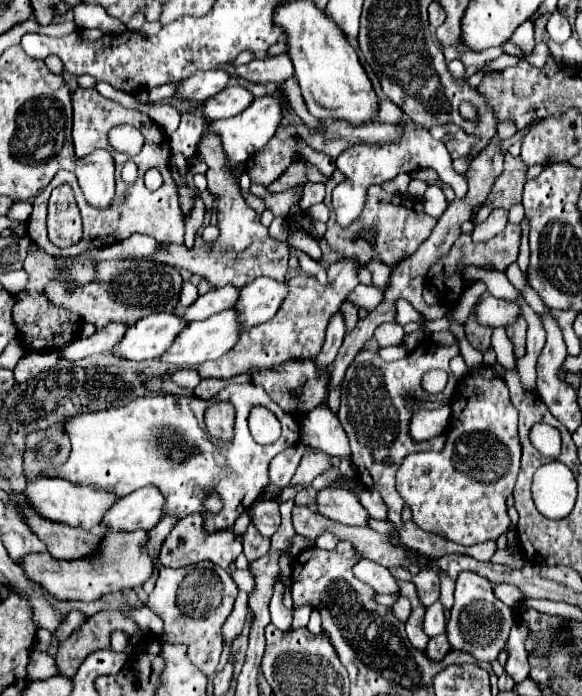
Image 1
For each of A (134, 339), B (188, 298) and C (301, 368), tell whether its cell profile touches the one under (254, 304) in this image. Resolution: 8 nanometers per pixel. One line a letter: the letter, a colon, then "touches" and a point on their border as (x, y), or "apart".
A: apart
B: apart
C: apart

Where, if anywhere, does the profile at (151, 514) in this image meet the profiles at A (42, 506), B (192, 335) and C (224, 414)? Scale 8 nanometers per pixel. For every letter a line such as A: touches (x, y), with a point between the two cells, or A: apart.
A: touches (105, 513)
B: apart
C: apart

